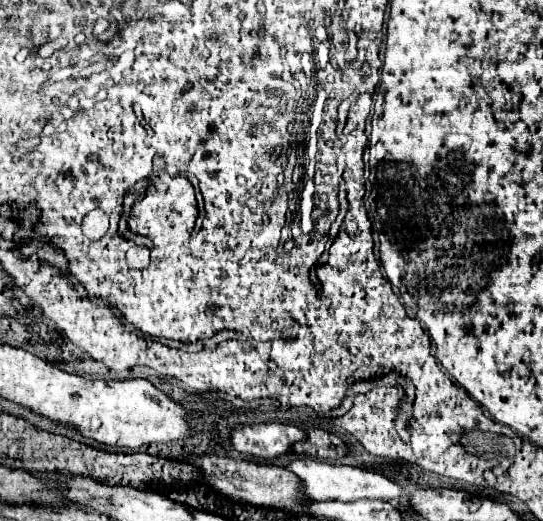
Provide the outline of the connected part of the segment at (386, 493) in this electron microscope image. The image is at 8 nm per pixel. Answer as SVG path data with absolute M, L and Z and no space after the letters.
M297 459L289 465L289 471L293 471L303 483L305 483L305 493L313 501L343 501L343 503L353 503L355 499L399 499L403 489L399 483L391 481L389 477L361 469L361 467L351 467L351 465L333 465L333 463L319 463L311 459Z

